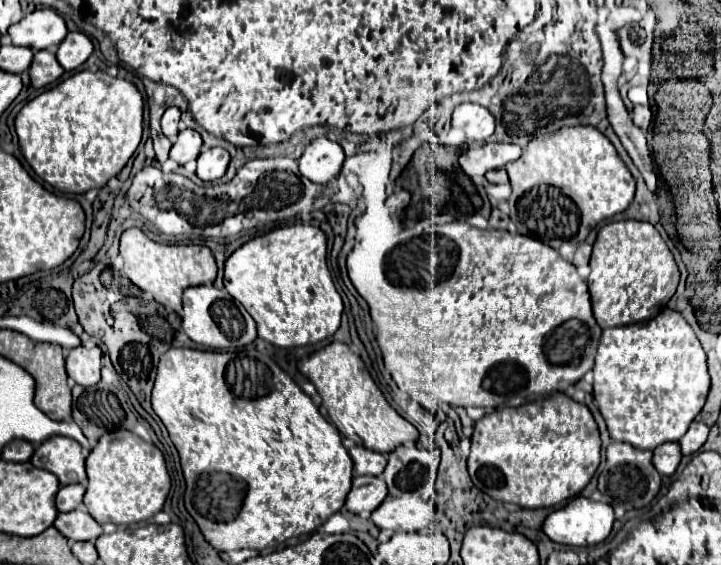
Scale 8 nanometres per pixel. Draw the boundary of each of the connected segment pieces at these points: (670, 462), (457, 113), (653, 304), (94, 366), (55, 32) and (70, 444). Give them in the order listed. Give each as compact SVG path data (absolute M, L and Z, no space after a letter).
M664 442L654 450L654 466L660 474L672 476L680 464L680 446L678 442Z
M460 104L452 114L452 126L466 132L468 140L484 142L494 134L494 116L480 104Z
M622 220L606 224L594 242L590 258L588 292L600 328L636 324L658 316L676 292L678 266L658 230L648 222Z
M78 346L66 356L66 372L80 386L94 386L100 380L100 348Z
M40 8L24 16L10 28L12 44L26 46L32 52L58 46L66 36L66 22L52 8Z
M52 436L44 440L32 454L30 462L36 468L44 468L58 476L60 486L66 484L86 484L86 470L84 470L84 456L82 446L64 436Z

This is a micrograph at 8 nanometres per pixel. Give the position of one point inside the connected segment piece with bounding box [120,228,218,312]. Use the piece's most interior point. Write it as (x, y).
(165, 271)

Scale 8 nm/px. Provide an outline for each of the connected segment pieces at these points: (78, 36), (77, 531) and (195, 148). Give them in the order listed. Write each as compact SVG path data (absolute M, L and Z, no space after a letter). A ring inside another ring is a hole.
M68 32L66 40L60 44L58 52L56 52L56 58L60 62L60 66L64 70L76 70L80 64L84 64L88 60L88 56L92 54L94 46L92 46L92 40L82 34L82 32Z
M76 508L68 514L58 514L54 526L68 538L68 540L96 540L102 534L102 526L84 510Z
M180 130L178 132L178 140L170 150L170 158L178 164L186 164L188 160L196 160L200 154L200 146L202 146L202 138L196 130Z

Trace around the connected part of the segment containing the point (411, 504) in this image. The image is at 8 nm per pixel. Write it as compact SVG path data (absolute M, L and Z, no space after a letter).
M386 496L372 512L372 522L380 530L418 532L432 526L434 512L432 500L420 500L420 496Z

